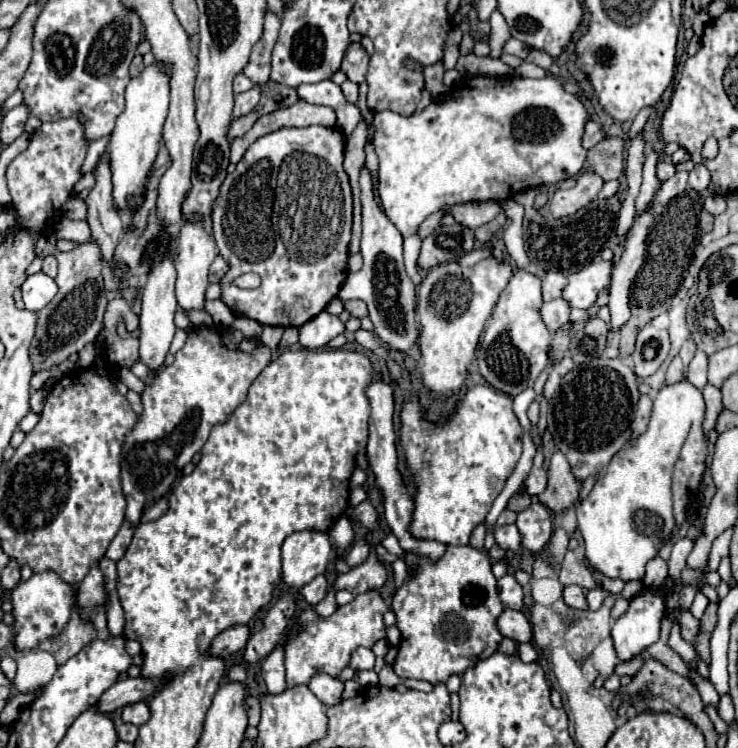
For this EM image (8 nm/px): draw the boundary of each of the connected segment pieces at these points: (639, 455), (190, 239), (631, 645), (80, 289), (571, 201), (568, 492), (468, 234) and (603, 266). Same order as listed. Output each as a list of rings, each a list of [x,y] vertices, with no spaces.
[[[687,380],[665,386],[657,392],[647,430],[635,440],[629,440],[613,456],[605,468],[605,476],[597,476],[591,494],[577,508],[579,530],[583,534],[587,560],[593,570],[601,570],[605,576],[621,578],[625,582],[643,578],[645,564],[657,556],[661,544],[671,538],[673,528],[681,526],[685,520],[685,508],[695,500],[697,486],[705,474],[707,444],[701,428],[703,418],[703,394]]]
[[[197,216],[195,222],[185,220],[181,234],[179,234],[179,246],[175,250],[175,268],[177,268],[177,302],[183,310],[203,310],[205,306],[205,290],[209,286],[207,274],[209,266],[213,264],[215,256],[219,254],[215,240],[211,232],[205,228],[205,220]]]
[[[643,588],[643,592],[633,596],[629,600],[627,612],[613,622],[613,630],[611,630],[619,660],[627,662],[633,656],[641,654],[649,644],[657,642],[659,632],[661,632],[661,620],[665,616],[667,616],[667,604],[665,604],[665,592],[663,590],[659,590],[659,588]]]
[[[41,235],[34,250],[40,258],[53,255],[59,260],[59,274],[55,276],[55,284],[59,286],[59,290],[55,298],[37,312],[35,338],[29,348],[33,372],[41,372],[59,366],[71,354],[81,352],[85,344],[95,342],[97,334],[103,328],[107,298],[105,298],[105,288],[101,278],[101,248],[95,242],[79,244],[71,252],[57,252],[55,237]]]
[[[585,172],[577,178],[577,186],[569,190],[555,190],[549,212],[553,218],[565,218],[573,216],[579,208],[587,206],[591,200],[595,200],[597,192],[603,188],[603,180],[595,172]]]
[[[555,452],[551,458],[549,468],[549,484],[543,494],[539,494],[539,500],[543,506],[549,506],[555,514],[561,514],[563,510],[571,508],[579,496],[579,482],[573,478],[567,456],[563,452]]]
[[[461,224],[439,226],[433,234],[423,240],[417,266],[421,270],[431,270],[443,262],[459,260],[463,254],[471,252],[475,246],[473,230],[463,228]]]
[[[603,260],[583,266],[579,272],[567,278],[567,286],[563,288],[561,298],[567,300],[571,308],[579,308],[579,310],[589,308],[595,302],[597,294],[611,284],[611,272],[613,272],[611,268],[613,264]]]

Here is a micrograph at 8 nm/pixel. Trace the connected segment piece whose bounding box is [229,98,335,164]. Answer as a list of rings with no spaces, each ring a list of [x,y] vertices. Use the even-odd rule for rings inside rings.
[[[297,100],[295,104],[287,106],[287,108],[279,108],[271,114],[265,114],[261,116],[253,128],[243,134],[241,138],[235,138],[231,140],[231,156],[229,156],[229,162],[231,164],[237,164],[245,150],[261,136],[273,132],[273,130],[279,130],[279,128],[285,128],[285,126],[295,126],[295,128],[305,128],[305,126],[313,126],[313,124],[319,124],[319,126],[329,126],[333,128],[335,126],[335,112],[329,108],[329,106],[317,106],[317,104],[309,104],[305,100]]]

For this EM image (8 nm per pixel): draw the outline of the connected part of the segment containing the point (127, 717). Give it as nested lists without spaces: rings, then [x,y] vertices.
[[[145,700],[141,702],[135,702],[135,704],[127,704],[123,710],[121,710],[121,720],[123,722],[131,722],[135,726],[141,726],[149,720],[149,706]]]

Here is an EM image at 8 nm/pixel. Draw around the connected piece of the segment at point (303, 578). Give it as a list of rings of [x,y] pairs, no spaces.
[[[317,530],[295,532],[281,546],[283,572],[281,578],[289,588],[299,590],[315,576],[323,574],[333,554],[329,534]]]

